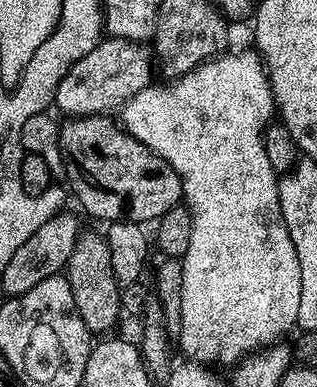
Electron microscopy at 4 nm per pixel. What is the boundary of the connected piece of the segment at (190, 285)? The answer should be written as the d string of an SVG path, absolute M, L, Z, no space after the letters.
M250 49L250 51L237 51L234 55L230 53L222 53L215 59L208 59L205 63L200 63L193 71L189 71L186 75L181 75L177 79L171 79L168 81L161 81L161 84L150 85L143 88L139 93L135 93L133 99L128 99L126 103L120 108L119 114L121 114L120 122L123 124L126 131L130 135L135 136L139 142L143 145L147 145L147 149L151 149L159 157L163 157L173 169L175 169L177 175L181 177L181 193L183 196L184 206L189 208L190 215L193 216L191 221L191 245L187 249L185 255L180 256L181 268L183 269L183 289L181 290L181 306L179 308L179 316L181 315L181 343L179 339L179 347L186 351L184 353L190 360L195 362L201 362L208 365L217 365L215 363L229 363L228 365L236 365L241 362L242 359L249 358L250 355L267 347L272 347L281 339L289 330L294 330L297 327L297 318L299 317L299 291L301 289L301 281L299 278L299 257L295 253L295 245L291 245L291 237L287 233L287 225L283 221L281 216L281 206L279 205L279 189L277 184L279 182L278 172L271 169L271 161L267 161L267 149L263 149L263 137L265 136L265 128L269 126L271 120L275 115L275 104L273 102L273 86L269 84L269 73L265 69L265 64L256 50Z

